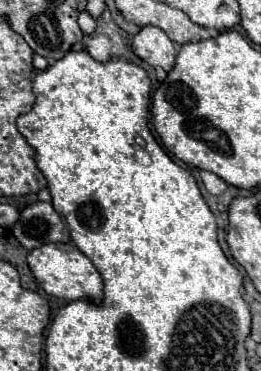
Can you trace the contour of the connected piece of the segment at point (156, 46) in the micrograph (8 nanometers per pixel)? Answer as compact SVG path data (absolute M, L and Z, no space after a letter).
M146 25L134 35L132 51L148 65L162 67L164 71L170 71L176 61L176 49L172 41L160 27L154 25Z

